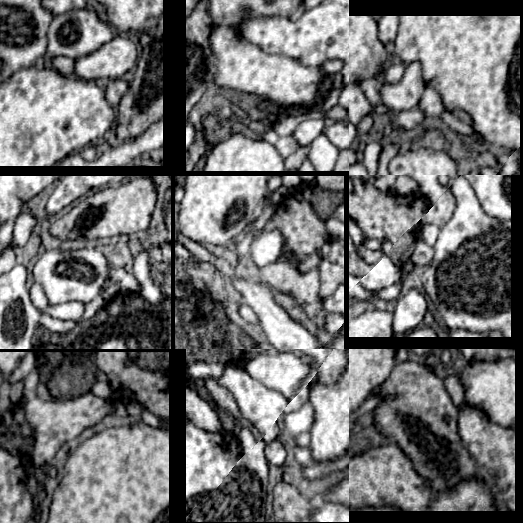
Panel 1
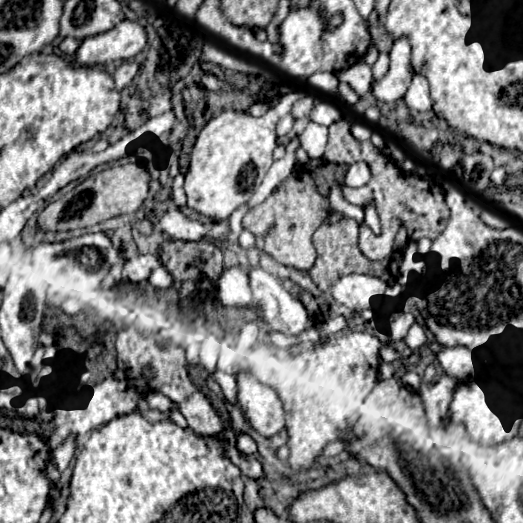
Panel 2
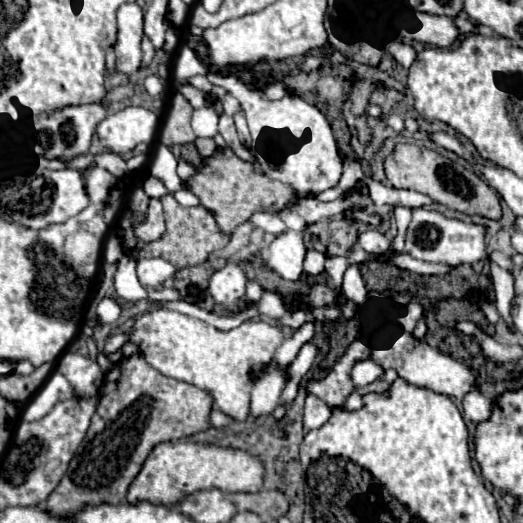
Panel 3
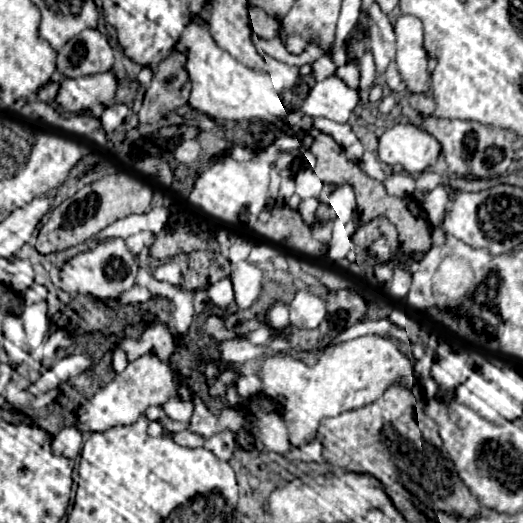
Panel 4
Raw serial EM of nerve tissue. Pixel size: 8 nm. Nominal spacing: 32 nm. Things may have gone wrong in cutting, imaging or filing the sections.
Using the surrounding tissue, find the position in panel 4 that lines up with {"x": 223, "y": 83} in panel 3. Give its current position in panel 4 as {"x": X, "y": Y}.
{"x": 290, "y": 145}

